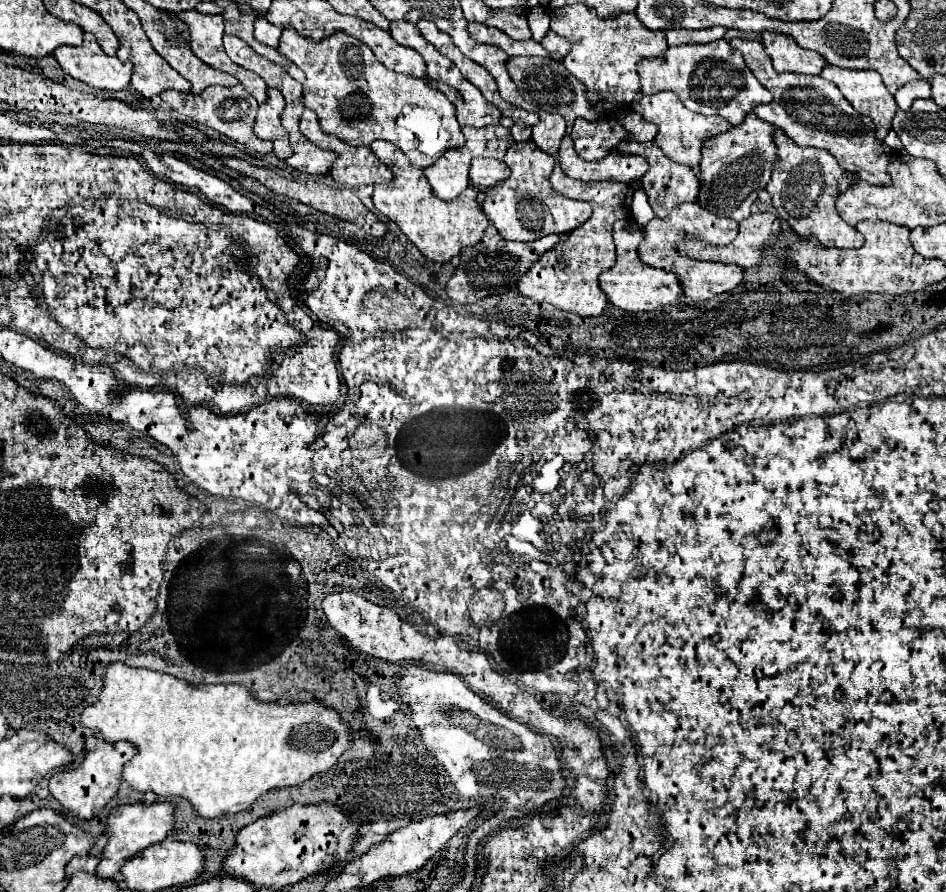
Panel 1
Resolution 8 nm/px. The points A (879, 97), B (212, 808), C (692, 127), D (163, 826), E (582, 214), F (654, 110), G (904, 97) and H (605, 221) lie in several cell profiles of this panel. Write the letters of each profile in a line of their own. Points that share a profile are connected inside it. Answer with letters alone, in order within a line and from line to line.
A
B
C F
D
E
G
H

